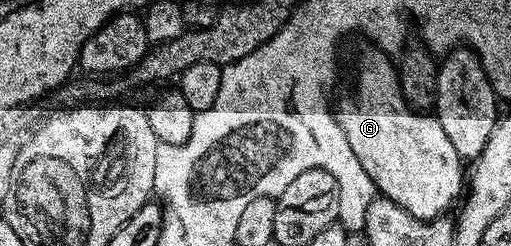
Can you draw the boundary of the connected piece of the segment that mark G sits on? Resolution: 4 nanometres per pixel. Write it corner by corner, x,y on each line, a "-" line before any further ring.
387,56
368,57
360,69
356,98
335,110
336,122
370,175
377,194
389,197
398,207
410,211
419,221
445,216
452,204
461,200
466,185
466,169
458,151
442,131
442,123
431,112
417,112
408,105
400,90
397,66

